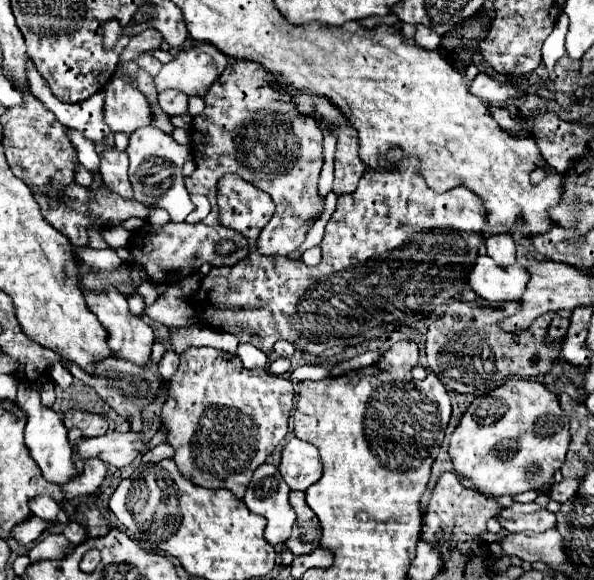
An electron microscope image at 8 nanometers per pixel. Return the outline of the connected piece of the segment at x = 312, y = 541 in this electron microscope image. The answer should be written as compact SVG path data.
M290 491L290 503L296 511L296 523L292 527L292 535L286 541L286 547L292 549L294 557L300 557L318 547L322 529L314 511L310 511L310 507L306 505L304 491Z

